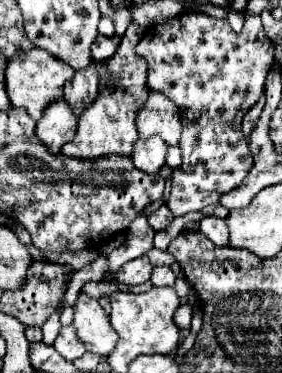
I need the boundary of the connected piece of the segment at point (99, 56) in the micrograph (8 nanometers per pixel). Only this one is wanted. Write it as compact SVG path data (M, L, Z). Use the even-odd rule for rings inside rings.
M97 36L97 40L91 44L91 52L93 52L93 60L95 62L101 62L101 60L107 60L115 54L119 46L119 36Z

